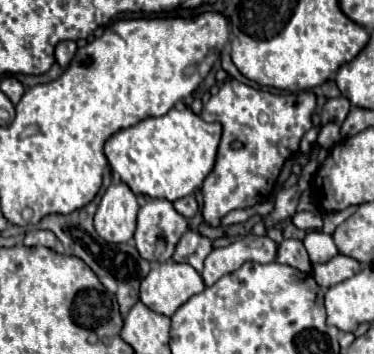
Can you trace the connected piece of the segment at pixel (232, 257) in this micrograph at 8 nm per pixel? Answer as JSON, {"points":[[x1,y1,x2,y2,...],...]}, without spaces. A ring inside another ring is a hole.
{"points":[[257,235,241,237,241,239,233,241,231,245,213,249,205,259,205,269,203,269,201,277,203,277,205,285,211,287,223,275,237,271,247,261,253,261,253,263,275,261,275,251,277,251,277,245,269,237,257,237]]}

